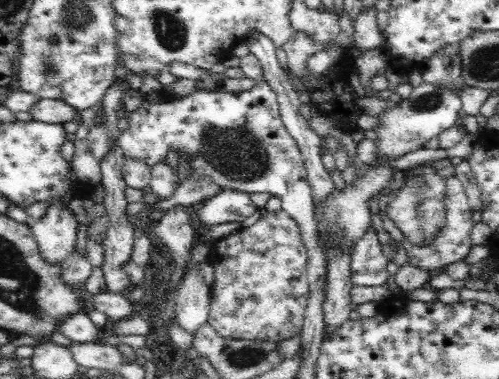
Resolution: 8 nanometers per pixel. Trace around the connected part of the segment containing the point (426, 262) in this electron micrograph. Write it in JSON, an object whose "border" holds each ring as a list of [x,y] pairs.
{"border":[[[447,177],[444,180],[444,202],[443,205],[446,210],[446,221],[440,228],[435,239],[425,241],[419,246],[409,243],[409,240],[403,239],[402,246],[406,250],[409,265],[419,267],[421,269],[430,270],[443,267],[454,262],[465,260],[469,250],[471,250],[471,229],[476,224],[472,219],[474,210],[468,203],[468,196],[465,192],[465,187],[457,177]]]}

